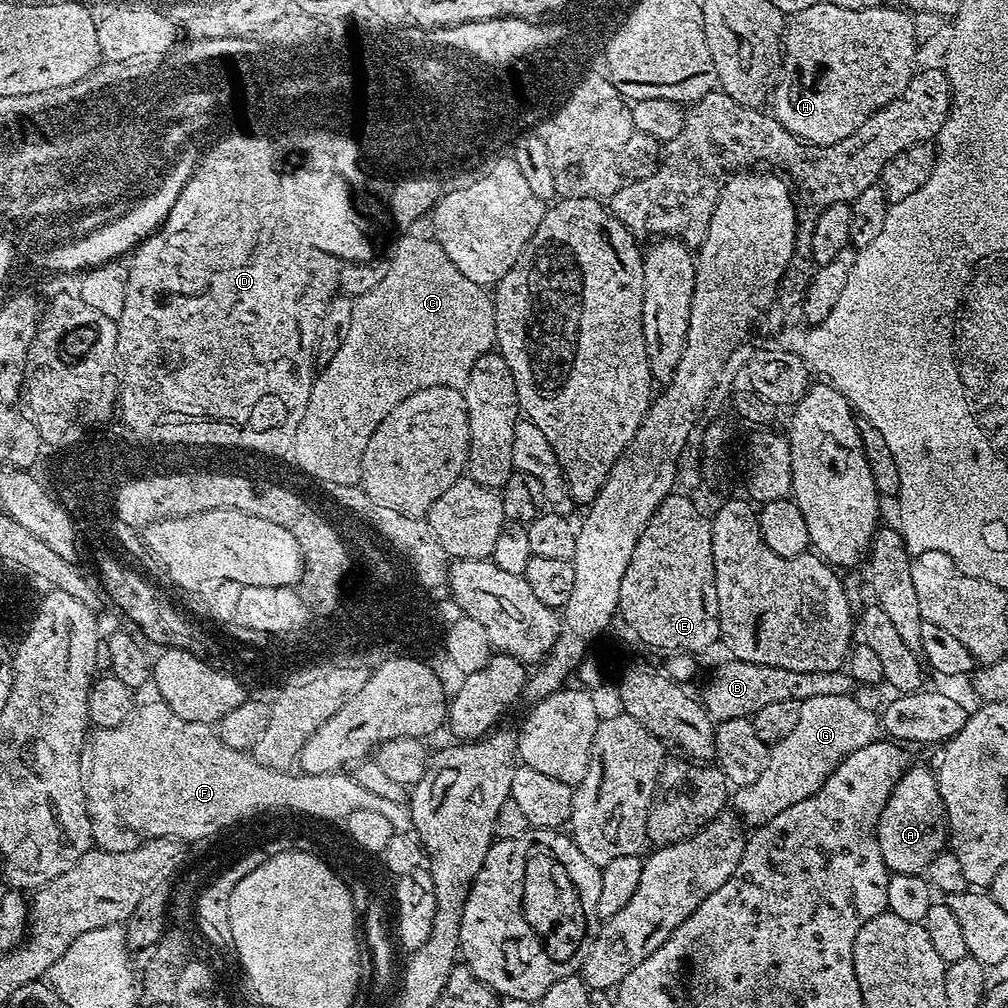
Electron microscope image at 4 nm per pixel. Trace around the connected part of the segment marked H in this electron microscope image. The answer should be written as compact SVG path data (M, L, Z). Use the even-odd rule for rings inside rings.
M821 2L818 6L791 13L782 41L782 75L770 92L771 115L799 140L807 140L810 144L842 142L842 138L854 134L866 118L906 90L918 68L916 46L918 39L912 16L900 6L846 10Z

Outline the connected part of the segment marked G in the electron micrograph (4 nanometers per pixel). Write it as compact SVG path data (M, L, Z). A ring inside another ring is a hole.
M819 695L801 701L801 721L789 737L771 747L761 777L733 793L733 807L749 825L765 824L794 803L812 796L845 757L881 737L879 715L855 700L846 695Z

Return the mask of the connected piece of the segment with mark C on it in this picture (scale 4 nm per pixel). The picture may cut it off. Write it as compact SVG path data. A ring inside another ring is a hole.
M402 237L396 244L396 253L390 256L386 278L356 300L346 342L342 342L338 354L315 373L296 443L300 463L316 476L325 476L339 484L356 484L366 442L370 442L382 418L386 418L402 398L430 386L463 390L470 366L496 343L494 300L484 292L487 291L481 285L470 282L470 278L454 267L435 239Z

